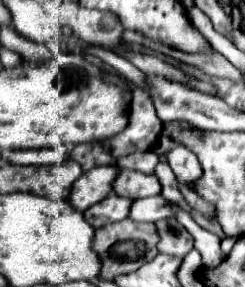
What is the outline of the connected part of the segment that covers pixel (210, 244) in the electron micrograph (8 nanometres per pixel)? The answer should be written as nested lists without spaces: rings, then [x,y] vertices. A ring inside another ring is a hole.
[[[174,204],[173,211],[176,214],[176,221],[183,225],[192,235],[194,248],[200,253],[202,264],[205,267],[218,267],[225,259],[220,249],[221,239],[217,235],[202,228],[192,219],[188,212],[179,210]]]

